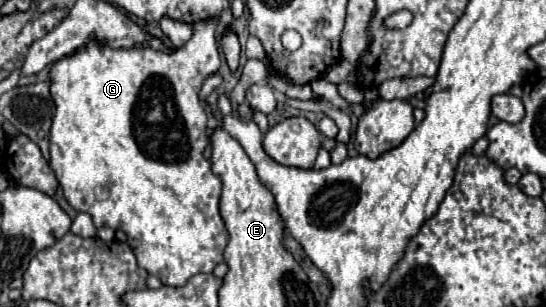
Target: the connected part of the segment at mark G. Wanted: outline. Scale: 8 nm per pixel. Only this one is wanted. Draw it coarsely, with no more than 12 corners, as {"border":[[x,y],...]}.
{"border":[[91,42],[49,72],[67,202],[183,286],[223,262],[201,84]]}

